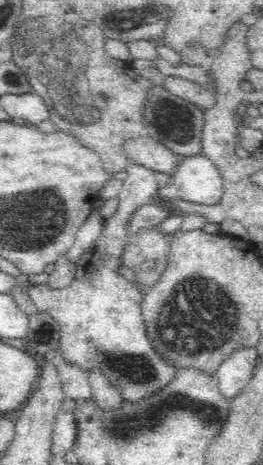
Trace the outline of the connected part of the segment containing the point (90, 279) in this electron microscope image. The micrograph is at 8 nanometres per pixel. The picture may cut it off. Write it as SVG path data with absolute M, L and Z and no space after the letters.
M128 164L124 170L124 188L120 198L118 214L108 218L104 224L102 236L96 240L94 248L84 252L76 262L78 268L84 268L86 274L82 280L74 280L68 288L52 290L46 284L28 286L28 294L32 302L44 314L50 314L60 324L60 344L58 350L70 364L78 364L86 376L90 368L102 370L124 398L142 398L148 392L164 386L174 376L174 368L162 362L150 348L144 330L144 316L142 316L142 300L144 294L138 286L116 272L118 264L122 262L124 248L128 246L128 222L130 216L146 204L152 204L152 196L158 190L156 172L142 166L142 164Z

